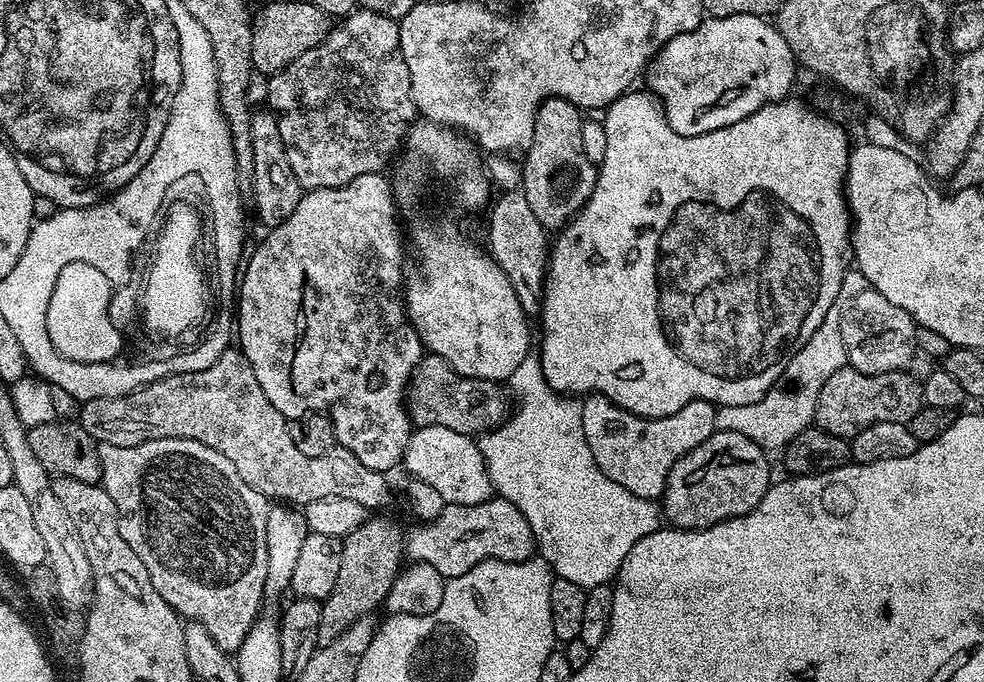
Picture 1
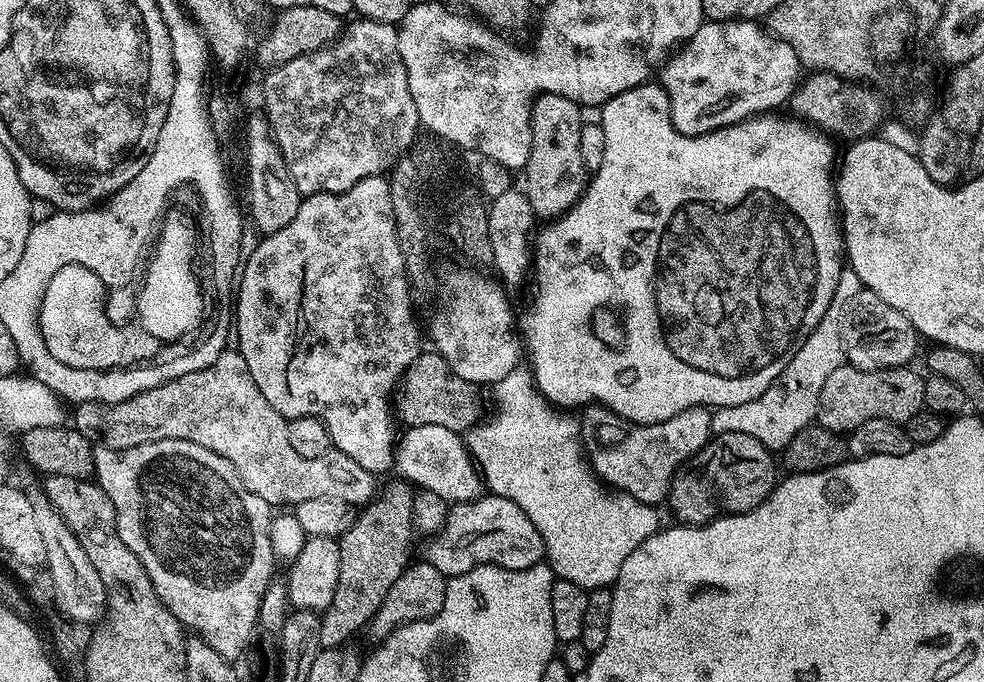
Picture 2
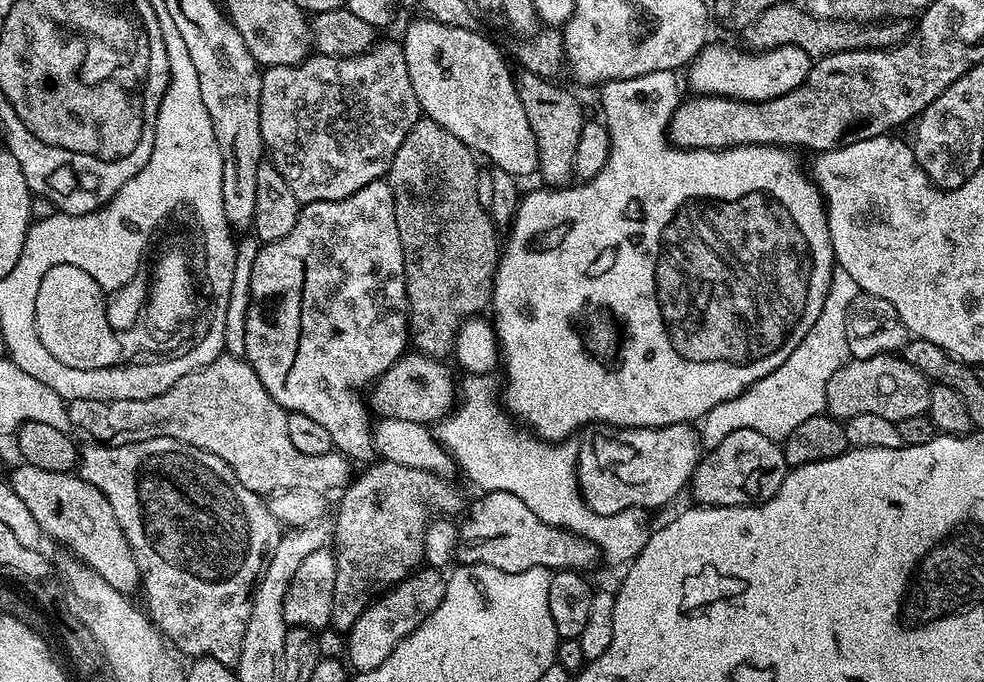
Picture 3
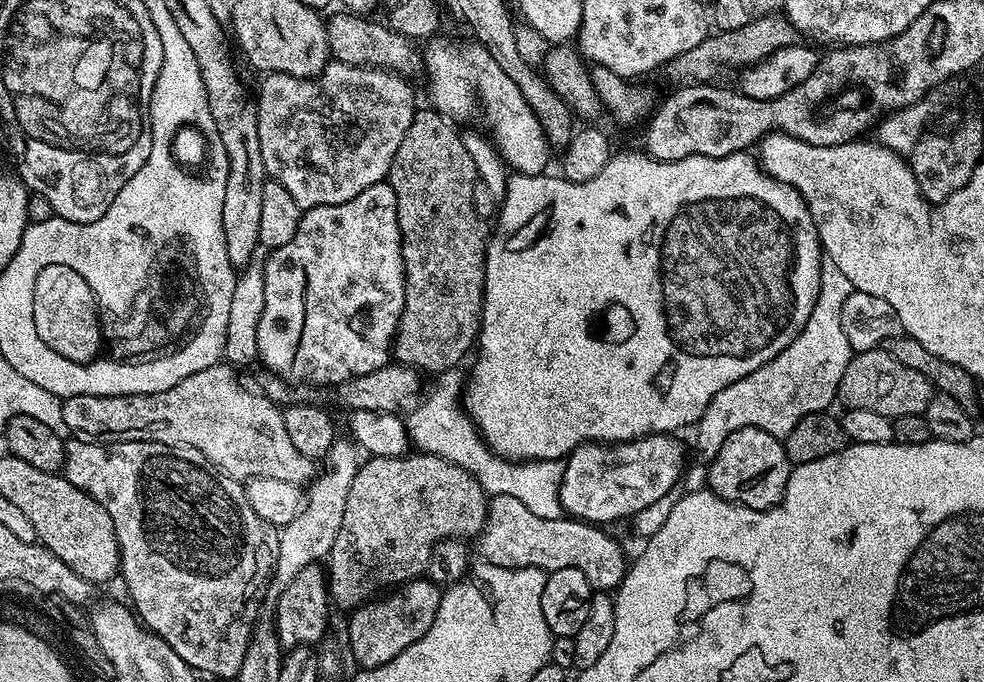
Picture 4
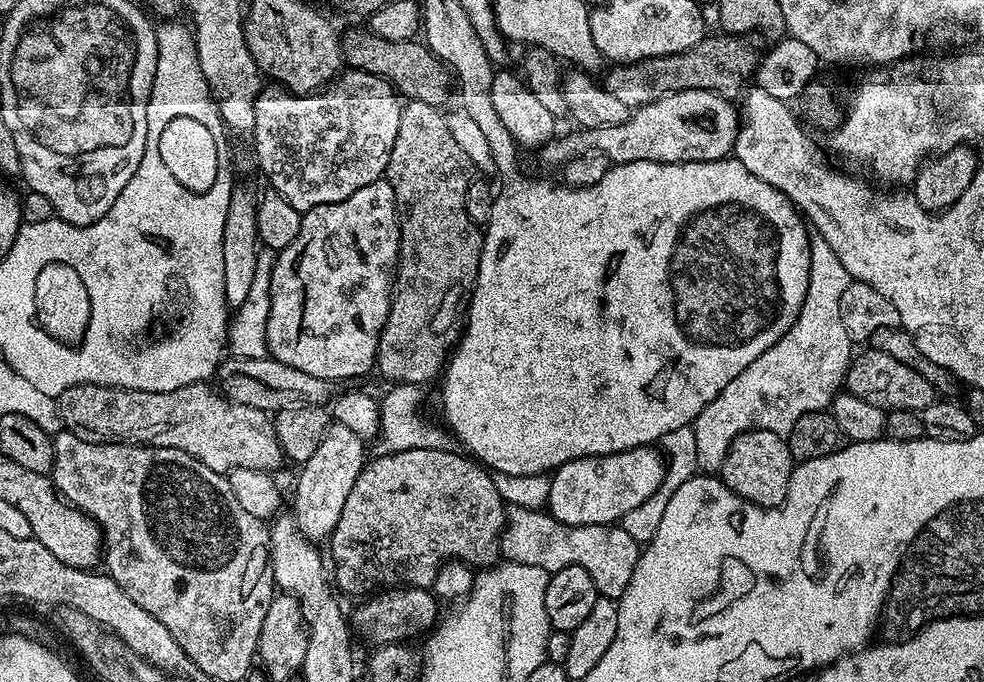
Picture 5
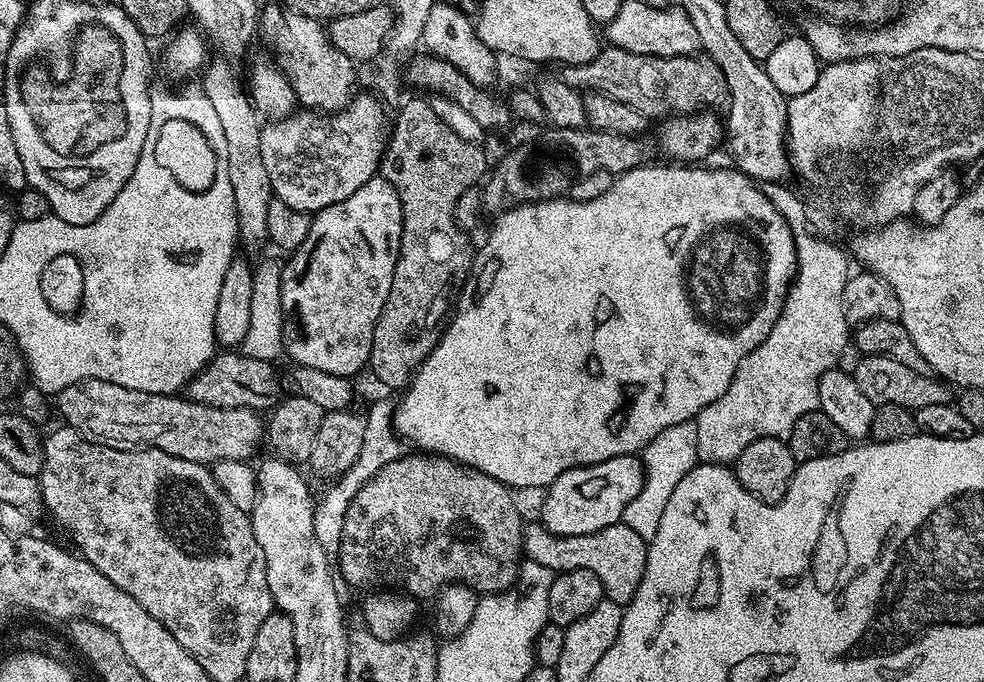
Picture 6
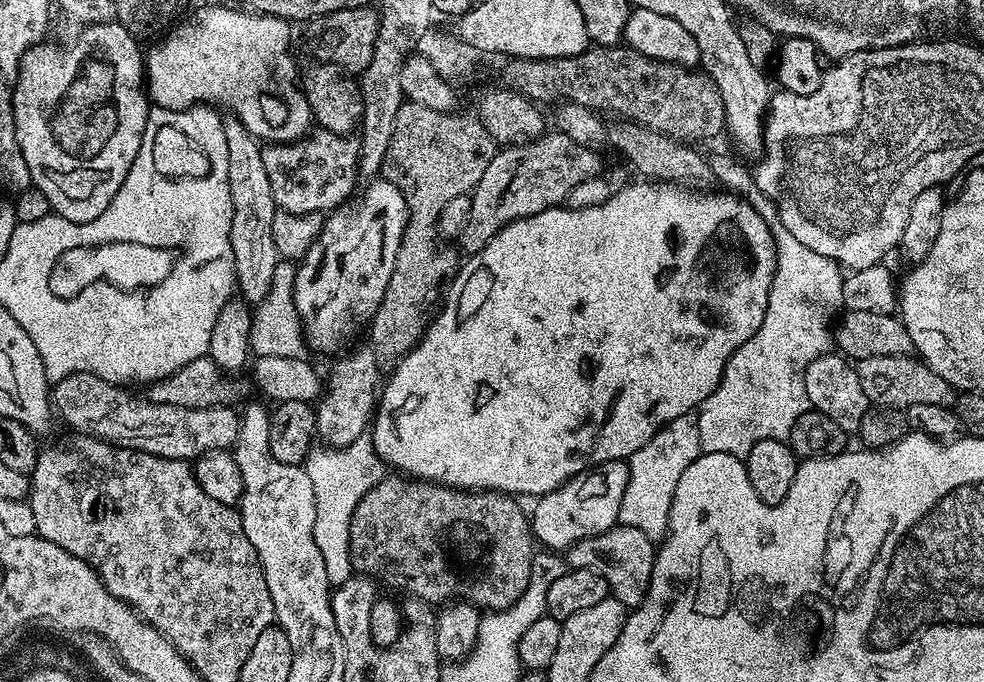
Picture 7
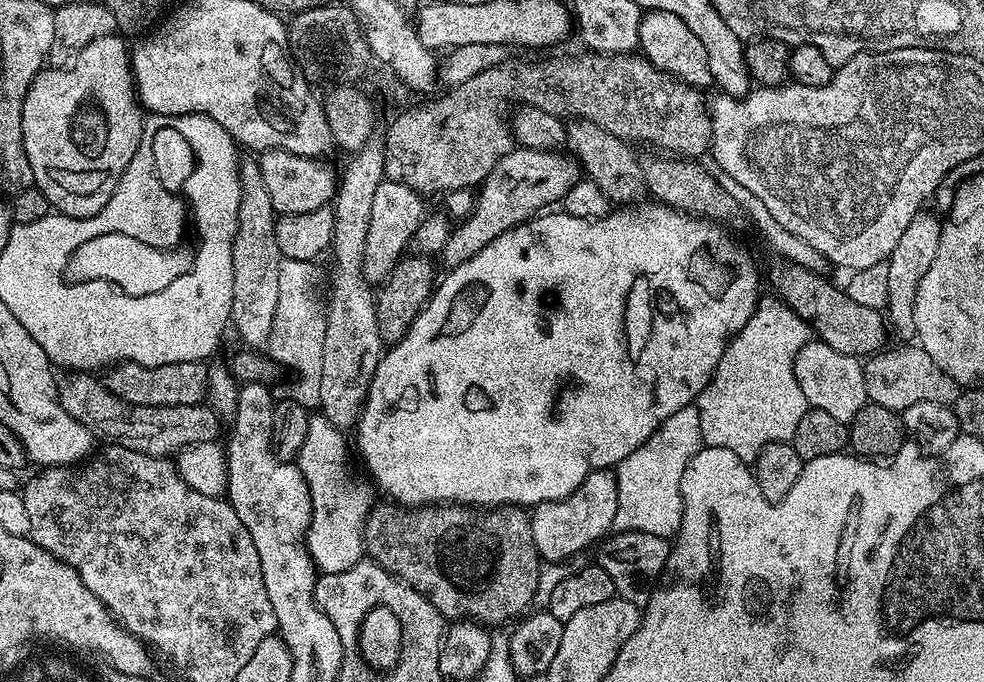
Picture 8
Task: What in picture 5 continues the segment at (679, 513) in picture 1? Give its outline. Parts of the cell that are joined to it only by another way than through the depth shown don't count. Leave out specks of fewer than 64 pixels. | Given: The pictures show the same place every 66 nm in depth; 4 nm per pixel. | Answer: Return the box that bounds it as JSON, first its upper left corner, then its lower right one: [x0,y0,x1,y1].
[718,428,794,508]

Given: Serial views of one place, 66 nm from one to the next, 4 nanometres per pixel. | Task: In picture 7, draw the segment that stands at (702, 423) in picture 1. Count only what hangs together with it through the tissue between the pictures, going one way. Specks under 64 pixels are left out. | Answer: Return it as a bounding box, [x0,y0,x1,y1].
[530,460,628,550]

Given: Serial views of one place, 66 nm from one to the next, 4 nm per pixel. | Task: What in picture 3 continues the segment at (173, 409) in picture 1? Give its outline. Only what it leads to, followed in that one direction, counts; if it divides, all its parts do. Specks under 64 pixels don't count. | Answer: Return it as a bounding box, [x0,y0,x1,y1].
[67,354,353,494]

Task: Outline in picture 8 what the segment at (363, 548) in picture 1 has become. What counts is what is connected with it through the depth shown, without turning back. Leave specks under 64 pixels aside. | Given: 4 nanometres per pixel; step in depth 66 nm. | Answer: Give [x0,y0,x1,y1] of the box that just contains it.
[364,502,542,626]

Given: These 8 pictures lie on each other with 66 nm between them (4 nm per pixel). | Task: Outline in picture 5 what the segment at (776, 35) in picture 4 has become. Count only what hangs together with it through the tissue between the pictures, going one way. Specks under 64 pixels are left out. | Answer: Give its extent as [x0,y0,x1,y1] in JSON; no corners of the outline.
[602,34,758,110]

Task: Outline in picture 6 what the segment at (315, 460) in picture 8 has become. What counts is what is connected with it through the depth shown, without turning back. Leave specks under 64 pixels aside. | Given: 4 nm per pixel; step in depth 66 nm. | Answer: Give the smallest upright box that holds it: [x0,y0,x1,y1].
[314,420,402,557]

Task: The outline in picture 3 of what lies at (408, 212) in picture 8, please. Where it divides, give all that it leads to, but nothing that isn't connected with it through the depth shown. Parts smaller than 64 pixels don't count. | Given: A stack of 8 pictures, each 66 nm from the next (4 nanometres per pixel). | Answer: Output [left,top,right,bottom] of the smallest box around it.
[243,178,410,462]

